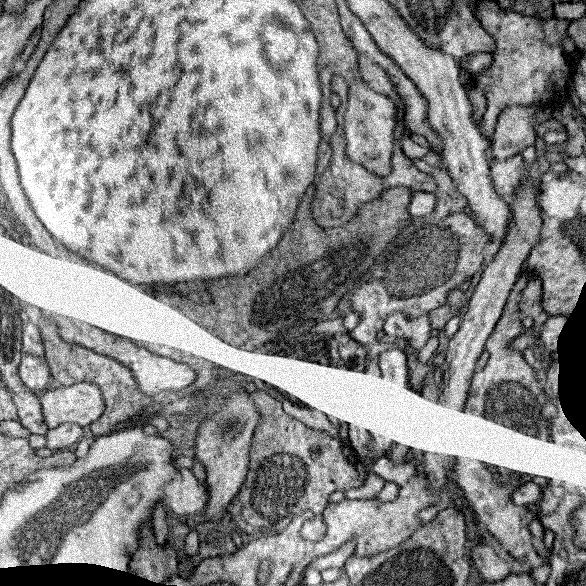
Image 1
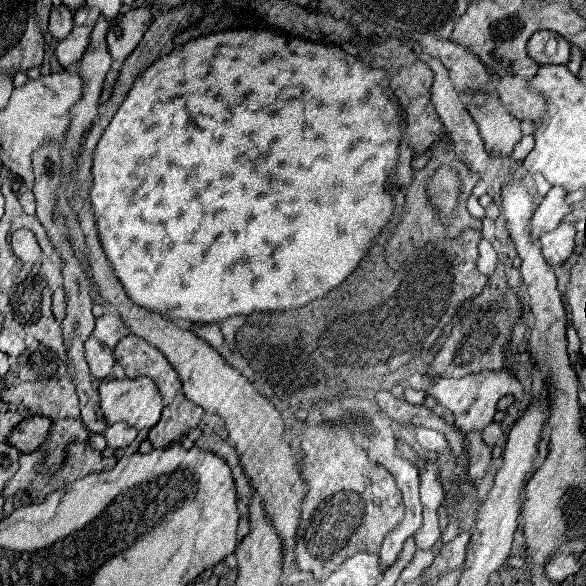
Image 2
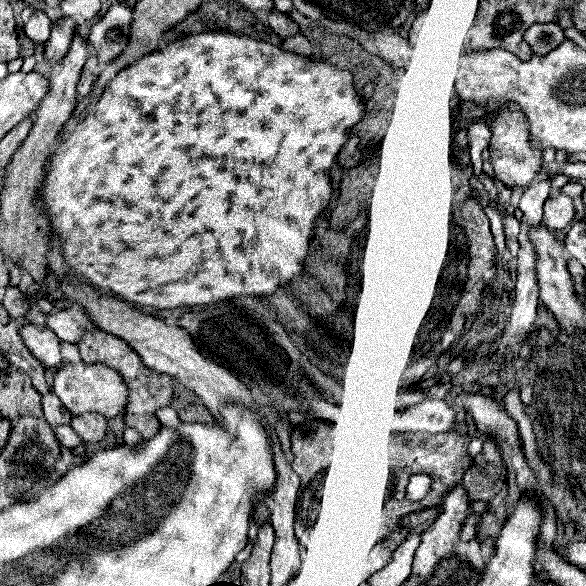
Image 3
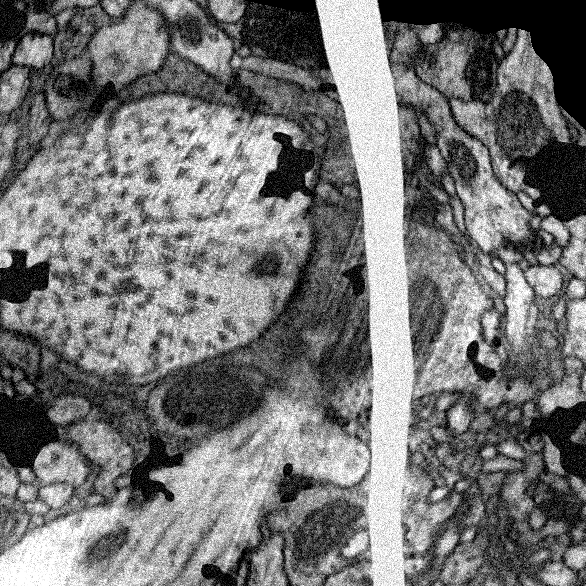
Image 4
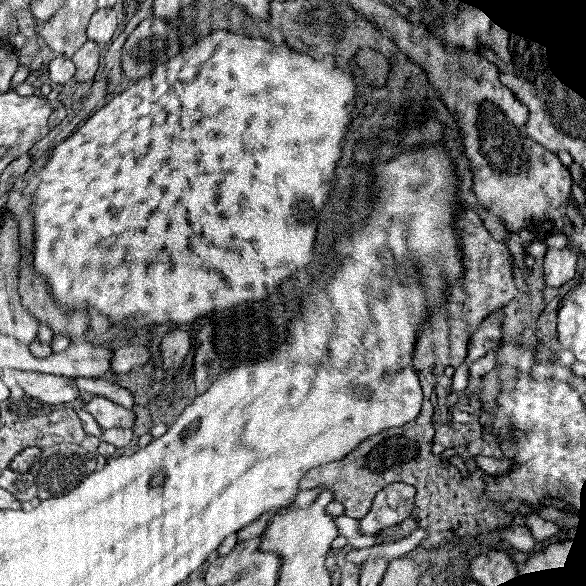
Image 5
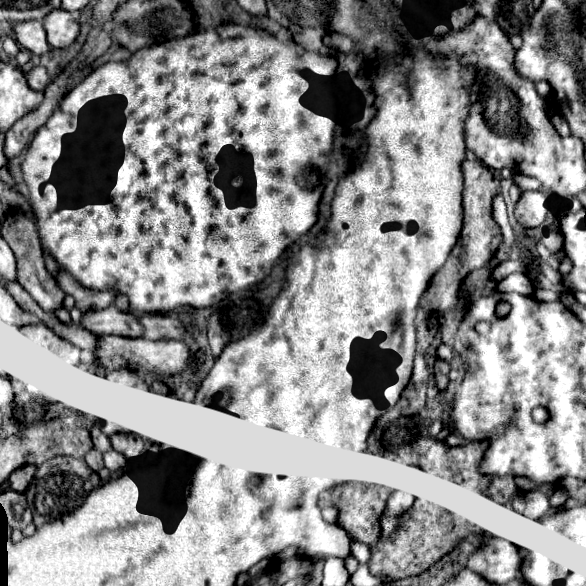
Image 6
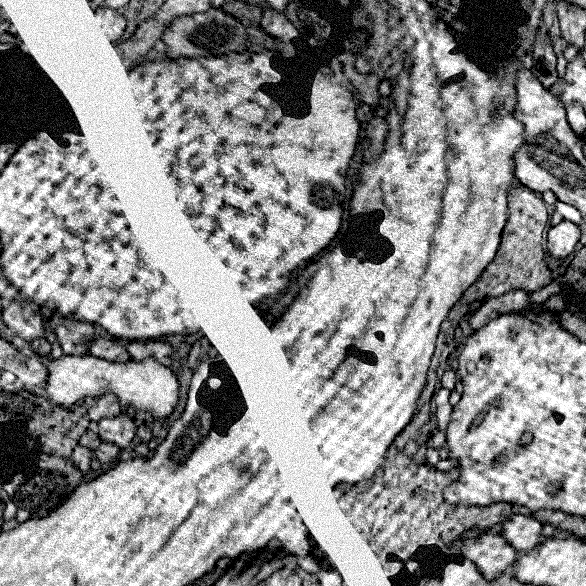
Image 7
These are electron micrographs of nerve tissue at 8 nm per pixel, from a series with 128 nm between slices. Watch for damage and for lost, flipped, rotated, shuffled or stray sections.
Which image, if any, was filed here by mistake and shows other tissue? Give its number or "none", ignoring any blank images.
none

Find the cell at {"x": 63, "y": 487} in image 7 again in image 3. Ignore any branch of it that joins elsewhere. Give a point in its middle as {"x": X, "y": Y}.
{"x": 31, "y": 449}

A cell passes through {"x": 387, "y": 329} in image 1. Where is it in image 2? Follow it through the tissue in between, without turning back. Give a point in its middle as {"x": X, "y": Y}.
{"x": 472, "y": 401}

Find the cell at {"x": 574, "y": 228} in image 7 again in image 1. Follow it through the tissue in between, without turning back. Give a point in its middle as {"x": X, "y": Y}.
{"x": 508, "y": 173}

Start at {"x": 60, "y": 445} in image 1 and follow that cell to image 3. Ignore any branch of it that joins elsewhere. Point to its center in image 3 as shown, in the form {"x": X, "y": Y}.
{"x": 90, "y": 428}

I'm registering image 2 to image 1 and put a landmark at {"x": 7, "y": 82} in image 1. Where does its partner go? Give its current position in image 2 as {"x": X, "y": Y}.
{"x": 81, "y": 132}

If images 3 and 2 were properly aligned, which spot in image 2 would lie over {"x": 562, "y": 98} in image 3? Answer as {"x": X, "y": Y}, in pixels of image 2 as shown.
{"x": 563, "y": 120}

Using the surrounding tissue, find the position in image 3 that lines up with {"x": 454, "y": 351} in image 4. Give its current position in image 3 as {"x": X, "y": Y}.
{"x": 476, "y": 295}

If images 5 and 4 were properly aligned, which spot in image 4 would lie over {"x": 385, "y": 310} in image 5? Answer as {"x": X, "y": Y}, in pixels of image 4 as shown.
{"x": 339, "y": 353}

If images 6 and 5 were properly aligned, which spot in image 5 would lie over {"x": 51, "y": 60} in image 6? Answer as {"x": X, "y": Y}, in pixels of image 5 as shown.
{"x": 78, "y": 90}

